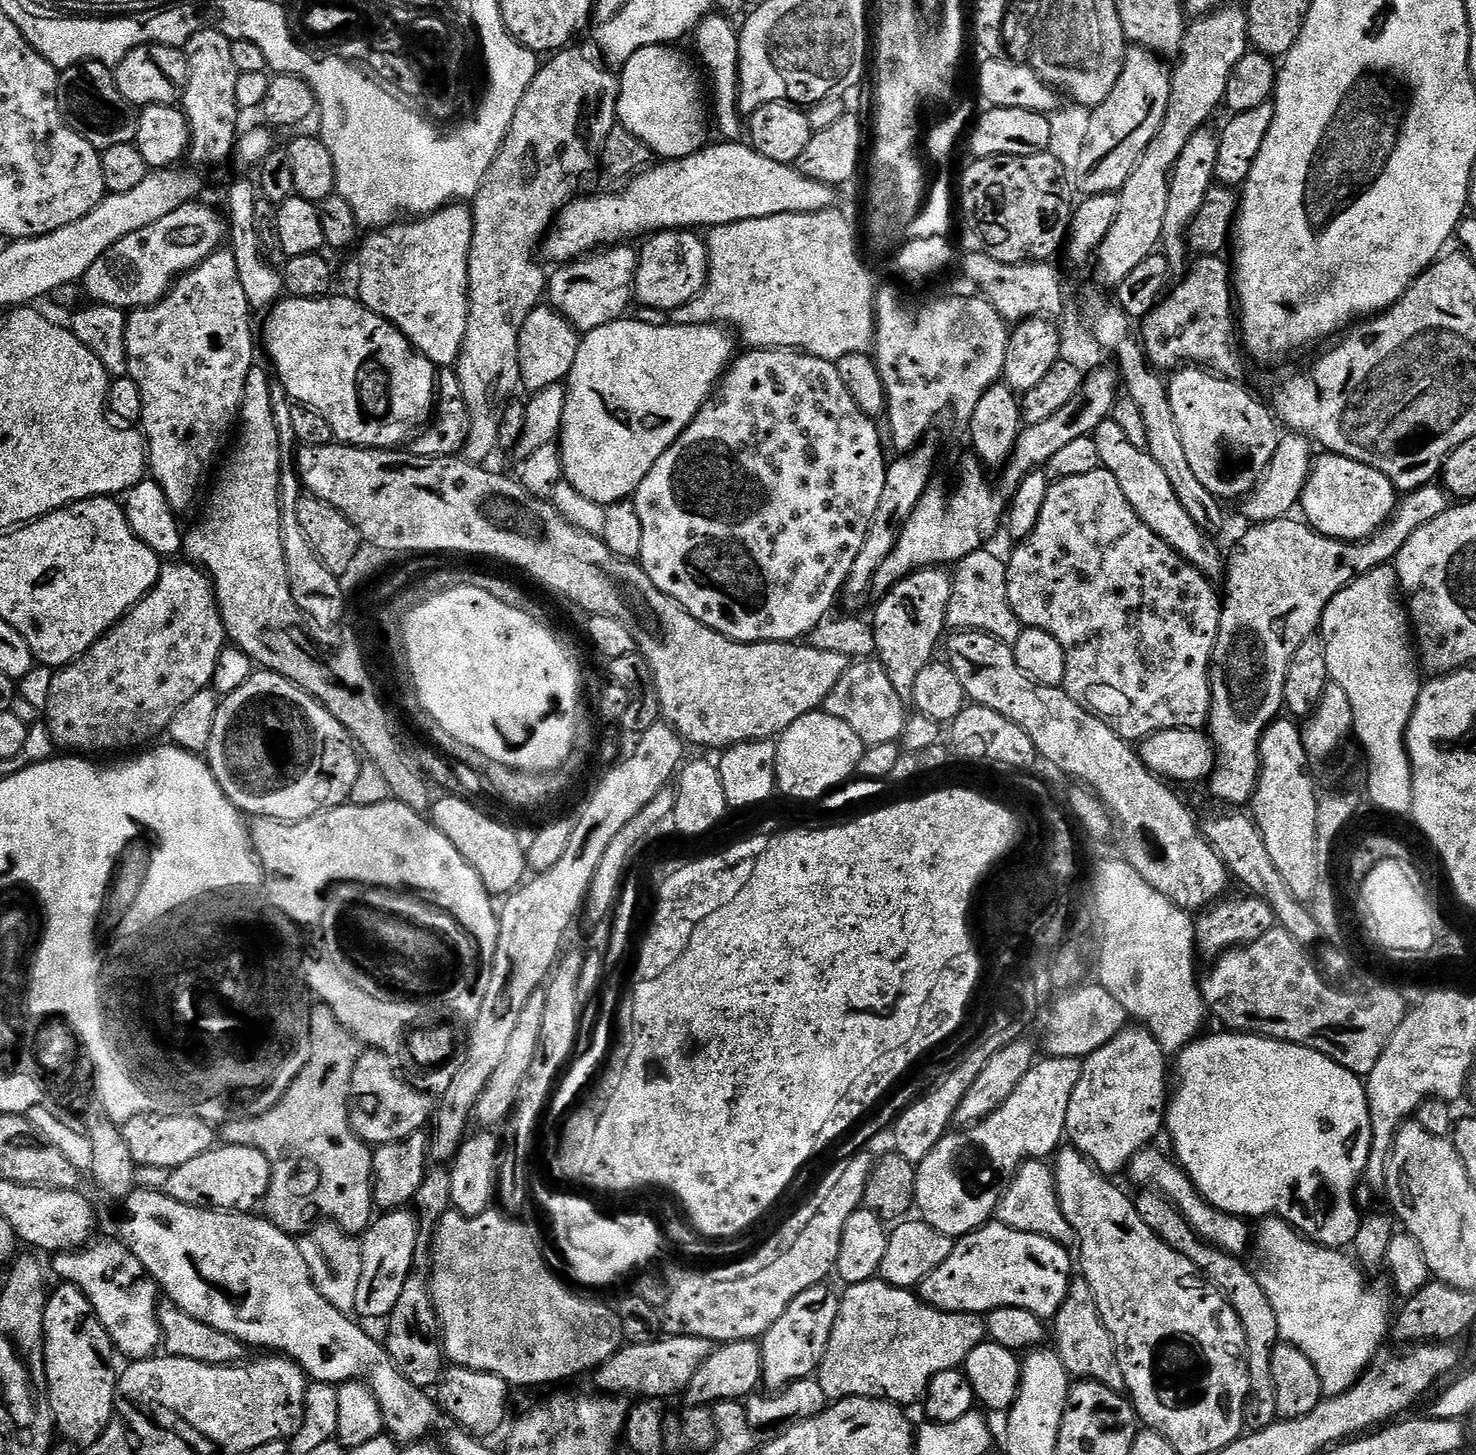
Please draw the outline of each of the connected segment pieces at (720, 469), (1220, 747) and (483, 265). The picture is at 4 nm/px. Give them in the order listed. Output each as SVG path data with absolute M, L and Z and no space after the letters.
M791 348L744 350L744 353L739 356L740 353L729 363L720 383L716 385L715 392L708 397L708 400L698 410L698 414L690 422L690 426L686 426L686 430L670 445L666 454L662 454L662 458L658 458L658 462L654 462L650 474L646 474L646 478L642 478L642 482L636 488L634 503L638 510L638 522L642 522L642 550L638 557L638 563L650 578L650 582L654 582L654 586L658 586L658 590L662 590L662 594L674 598L694 618L698 618L698 622L710 626L715 632L721 632L723 636L729 636L730 639L743 644L765 644L766 642L787 644L807 637L808 633L814 630L814 626L821 624L831 613L828 611L835 606L836 595L840 596L843 593L844 584L847 582L851 567L854 566L854 560L858 557L859 550L862 549L862 542L865 541L870 518L873 517L874 510L878 508L878 498L881 497L882 488L886 481L886 459L884 460L884 448L880 445L880 432L876 429L877 421L865 414L858 406L858 402L854 402L854 398L850 398L850 390L846 390L846 386L842 382L833 361L814 358L808 352L798 352Z
M1435 483L1423 484L1420 488L1415 488L1413 492L1407 493L1397 503L1396 508L1392 511L1392 517L1386 521L1373 536L1367 540L1359 542L1349 542L1347 540L1335 540L1329 536L1324 536L1321 532L1314 532L1308 527L1307 523L1301 522L1299 519L1285 518L1275 520L1274 522L1266 522L1265 524L1257 524L1249 527L1248 533L1241 538L1236 544L1236 549L1232 553L1227 553L1226 567L1222 573L1222 581L1224 580L1224 592L1222 588L1222 603L1220 606L1220 629L1218 630L1218 638L1214 646L1214 654L1212 655L1212 670L1210 679L1212 682L1212 705L1210 706L1210 714L1206 725L1207 735L1210 737L1212 747L1216 750L1215 767L1210 775L1212 782L1212 792L1220 800L1225 800L1225 805L1228 806L1244 806L1251 801L1252 793L1256 791L1256 779L1260 776L1260 739L1264 731L1268 729L1268 725L1273 720L1281 715L1284 708L1284 687L1286 686L1286 670L1290 666L1290 658L1294 658L1294 654L1298 650L1298 646L1302 646L1302 642L1306 642L1311 636L1317 635L1320 619L1326 610L1326 606L1334 598L1334 594L1338 594L1347 584L1351 584L1357 576L1368 572L1371 568L1380 568L1383 564L1395 561L1396 555L1402 550L1402 546L1406 546L1406 542L1410 538L1410 534L1414 534L1414 530L1418 530L1422 526L1426 526L1426 522L1434 522L1434 518L1438 518L1438 514L1442 514L1450 507L1450 497L1443 487L1437 486Z
M572 51L555 53L549 59L552 61L537 71L522 102L518 102L510 130L490 170L486 170L476 196L470 200L472 241L468 255L468 321L460 355L454 365L454 373L460 379L458 387L468 411L462 456L470 464L483 465L488 462L484 460L490 459L492 451L498 448L502 424L498 412L492 409L492 391L499 380L519 377L519 330L546 292L546 272L540 269L538 249L560 209L581 191L580 179L595 170L604 142L618 124L616 103L620 82L617 73L605 67L599 59L591 60L580 52Z

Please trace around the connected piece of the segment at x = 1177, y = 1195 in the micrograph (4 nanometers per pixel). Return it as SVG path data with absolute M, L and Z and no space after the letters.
M1156 1146L1143 1148L1138 1154L1134 1154L1134 1158L1128 1163L1126 1176L1137 1184L1137 1189L1151 1190L1157 1192L1159 1196L1165 1196L1184 1215L1186 1222L1203 1240L1207 1240L1231 1256L1243 1257L1244 1251L1250 1248L1250 1241L1254 1236L1249 1221L1232 1216L1229 1212L1216 1208L1209 1200L1205 1200L1200 1191L1192 1185L1192 1180L1184 1173L1184 1169L1167 1151L1165 1152L1159 1152Z

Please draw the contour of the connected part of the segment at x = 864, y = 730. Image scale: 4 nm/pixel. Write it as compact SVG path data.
M856 662L848 667L846 674L830 690L830 694L824 700L823 711L829 712L834 718L842 718L858 738L862 738L865 746L869 744L881 744L882 742L897 742L904 734L905 697L894 690L890 682L890 674L879 662Z

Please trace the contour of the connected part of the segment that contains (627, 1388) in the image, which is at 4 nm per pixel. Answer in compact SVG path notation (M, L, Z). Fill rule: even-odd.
M668 1334L649 1344L628 1344L621 1347L619 1352L615 1352L605 1364L600 1365L595 1373L596 1384L600 1387L597 1389L604 1394L636 1396L632 1398L656 1398L652 1396L676 1396L679 1392L687 1393L691 1389L694 1374L698 1374L698 1368L702 1366L702 1362L706 1362L706 1358L710 1358L713 1349L713 1341L705 1337L686 1335Z

